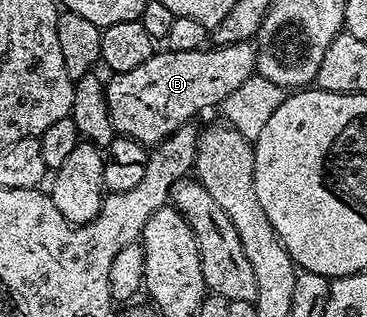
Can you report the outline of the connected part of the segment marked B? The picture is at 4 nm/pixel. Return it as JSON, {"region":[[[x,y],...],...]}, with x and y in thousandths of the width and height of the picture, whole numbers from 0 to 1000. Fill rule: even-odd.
{"region":[[[684,132],[638,136],[613,148],[559,145],[540,161],[428,158],[376,218],[322,224],[292,252],[283,315],[300,356],[305,404],[341,438],[362,438],[395,457],[439,451],[458,438],[496,394],[526,385],[542,350],[564,338],[597,341],[659,256],[678,249],[698,224],[698,155]]]}

